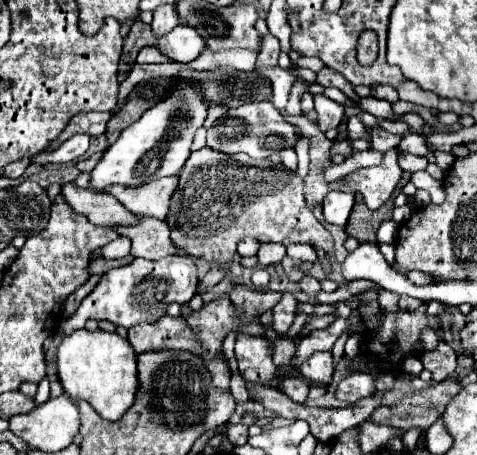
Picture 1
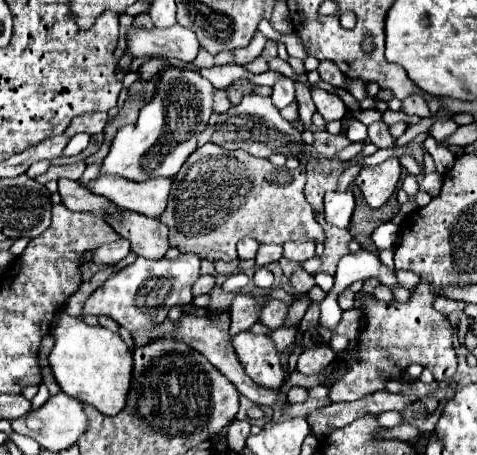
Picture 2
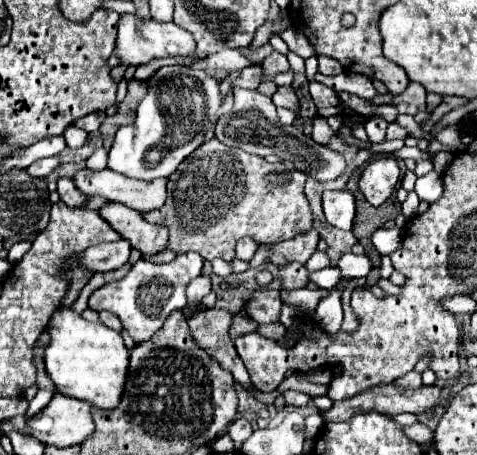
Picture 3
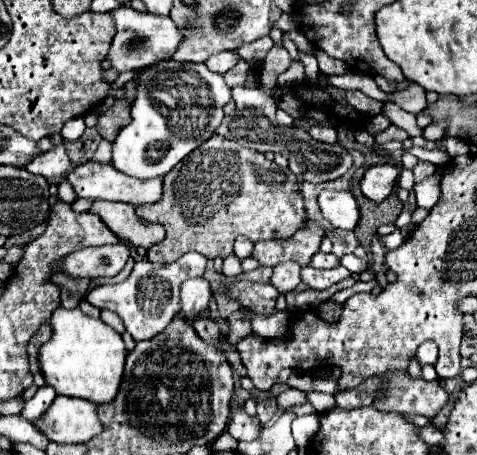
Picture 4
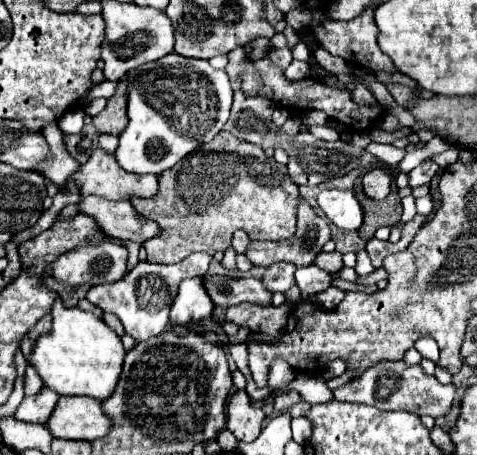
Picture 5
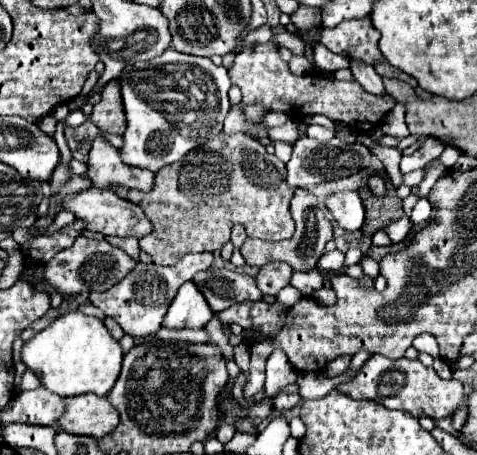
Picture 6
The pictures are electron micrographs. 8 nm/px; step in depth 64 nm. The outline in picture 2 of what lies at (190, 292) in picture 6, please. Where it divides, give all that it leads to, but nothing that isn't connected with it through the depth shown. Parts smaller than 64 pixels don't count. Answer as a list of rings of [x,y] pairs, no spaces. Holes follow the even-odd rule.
[[[200,276],[200,278],[194,282],[194,286],[192,286],[192,296],[196,298],[196,296],[200,296],[200,294],[208,294],[208,292],[212,290],[212,286],[214,286],[214,278],[212,278],[212,276]]]

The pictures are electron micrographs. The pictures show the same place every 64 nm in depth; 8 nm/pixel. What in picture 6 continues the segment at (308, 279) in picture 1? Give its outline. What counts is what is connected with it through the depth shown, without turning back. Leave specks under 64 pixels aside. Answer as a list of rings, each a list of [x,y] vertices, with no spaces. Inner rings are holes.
[[[268,262],[266,266],[260,268],[258,276],[256,276],[256,286],[262,290],[262,294],[278,294],[278,290],[282,290],[292,276],[292,268],[284,262]]]

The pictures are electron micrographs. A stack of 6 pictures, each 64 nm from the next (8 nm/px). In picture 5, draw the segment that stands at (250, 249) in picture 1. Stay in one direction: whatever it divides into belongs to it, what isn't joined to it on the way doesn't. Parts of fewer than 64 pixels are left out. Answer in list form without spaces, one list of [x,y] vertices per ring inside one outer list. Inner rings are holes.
[[[236,230],[236,232],[234,232],[234,238],[232,238],[232,248],[234,248],[238,254],[242,254],[242,252],[246,250],[248,242],[250,242],[250,238],[248,238],[248,234],[246,234],[244,230]]]

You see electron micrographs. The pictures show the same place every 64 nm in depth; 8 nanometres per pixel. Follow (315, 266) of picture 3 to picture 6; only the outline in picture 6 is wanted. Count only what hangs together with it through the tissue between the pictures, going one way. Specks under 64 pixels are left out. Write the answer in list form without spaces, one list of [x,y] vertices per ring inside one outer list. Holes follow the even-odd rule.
[[[332,250],[332,252],[324,252],[318,268],[322,268],[324,272],[340,272],[344,268],[344,252],[340,250]]]

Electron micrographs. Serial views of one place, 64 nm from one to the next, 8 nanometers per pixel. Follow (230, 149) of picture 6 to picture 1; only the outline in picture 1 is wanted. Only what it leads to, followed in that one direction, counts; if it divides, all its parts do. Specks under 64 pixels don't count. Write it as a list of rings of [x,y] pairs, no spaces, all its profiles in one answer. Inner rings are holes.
[[[204,146],[190,154],[180,172],[180,182],[172,196],[172,208],[166,216],[166,224],[170,226],[170,238],[176,248],[184,250],[186,254],[202,258],[206,262],[222,264],[232,262],[236,254],[236,244],[246,236],[258,242],[278,242],[284,246],[294,242],[306,242],[314,248],[322,248],[324,252],[332,252],[332,236],[306,206],[302,190],[304,180],[282,164],[274,166],[270,160],[254,160],[248,154],[212,152],[212,148]]]

